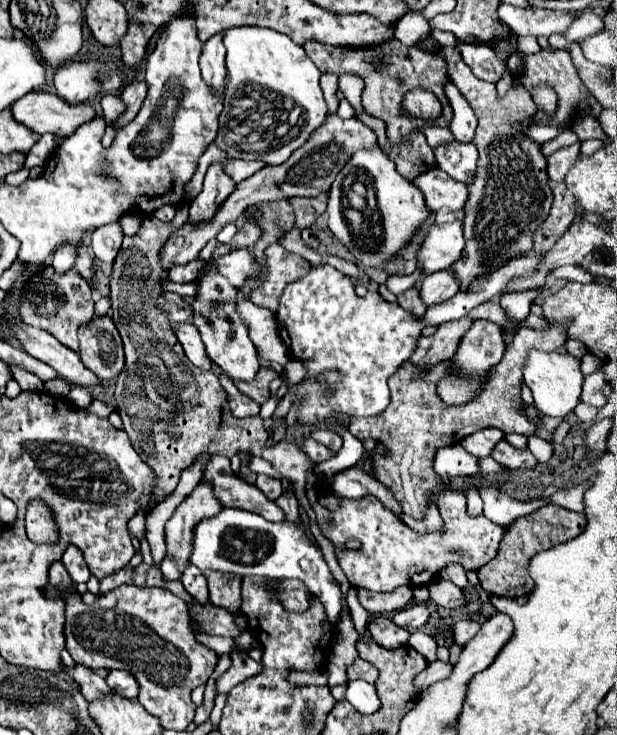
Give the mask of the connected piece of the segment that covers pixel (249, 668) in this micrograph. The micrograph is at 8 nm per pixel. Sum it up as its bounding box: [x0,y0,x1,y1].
[218,651,262,693]

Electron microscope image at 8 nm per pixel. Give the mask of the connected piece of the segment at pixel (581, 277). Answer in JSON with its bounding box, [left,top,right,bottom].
[552,265,594,283]

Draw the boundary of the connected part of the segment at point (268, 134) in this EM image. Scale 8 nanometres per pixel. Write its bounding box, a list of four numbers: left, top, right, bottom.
[214,27,328,165]

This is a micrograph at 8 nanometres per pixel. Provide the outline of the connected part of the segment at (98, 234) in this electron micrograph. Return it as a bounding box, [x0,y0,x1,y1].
[92,223,122,265]

